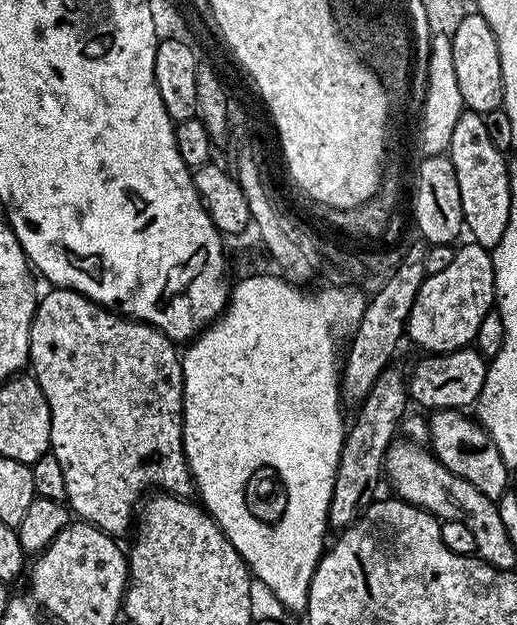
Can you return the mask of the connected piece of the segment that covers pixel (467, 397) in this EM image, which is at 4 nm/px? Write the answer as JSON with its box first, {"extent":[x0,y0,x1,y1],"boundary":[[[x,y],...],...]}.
{"extent":[407,345,489,412],"boundary":[[[474,345],[464,346],[462,350],[444,354],[427,354],[412,368],[407,381],[407,393],[410,401],[424,406],[427,412],[471,408],[479,400],[479,393],[485,384],[489,365],[488,359],[475,350]]]}

